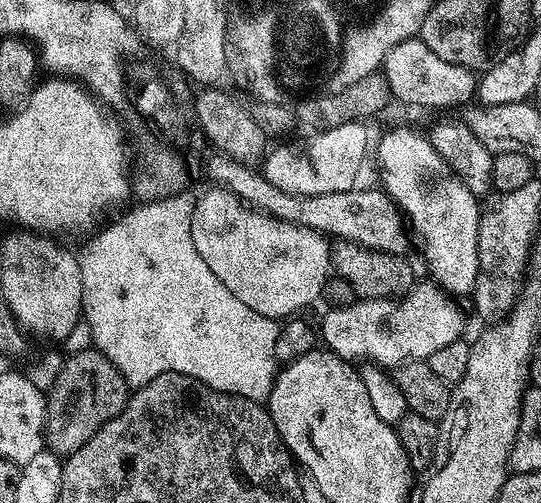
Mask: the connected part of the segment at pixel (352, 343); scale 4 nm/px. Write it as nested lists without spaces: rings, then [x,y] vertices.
[[[419,283],[412,288],[397,303],[393,299],[388,300],[364,300],[359,299],[357,304],[344,306],[343,308],[330,308],[327,316],[320,324],[320,340],[329,351],[334,352],[341,360],[359,362],[366,360],[371,365],[383,370],[394,370],[403,364],[409,364],[411,360],[429,361],[436,350],[448,346],[448,342],[456,342],[463,335],[462,316],[450,305],[451,297],[436,287],[433,283]]]

